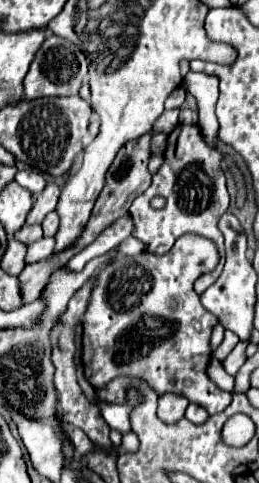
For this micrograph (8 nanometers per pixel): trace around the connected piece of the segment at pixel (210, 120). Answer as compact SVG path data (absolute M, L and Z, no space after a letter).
M189 71L183 79L183 87L189 89L189 93L197 99L199 105L199 127L203 131L203 137L211 147L217 143L217 115L215 115L215 103L219 97L219 79L207 73L195 73Z

